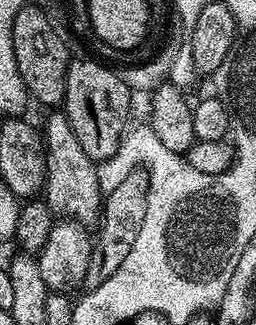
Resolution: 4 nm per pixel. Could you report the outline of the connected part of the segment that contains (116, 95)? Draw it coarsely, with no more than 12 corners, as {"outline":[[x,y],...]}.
{"outline":[[73,58],[62,113],[94,161],[130,123],[134,92],[96,59]]}

